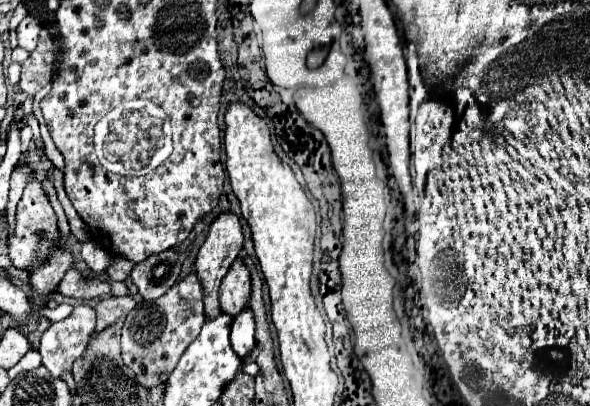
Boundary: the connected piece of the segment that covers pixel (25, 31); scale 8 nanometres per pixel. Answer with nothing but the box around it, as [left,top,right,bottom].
[16,16,40,50]

